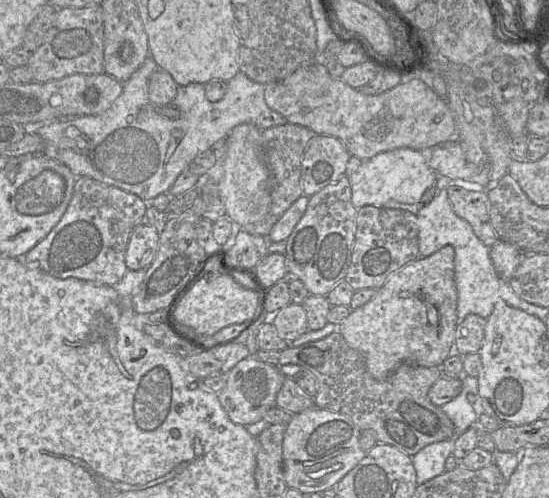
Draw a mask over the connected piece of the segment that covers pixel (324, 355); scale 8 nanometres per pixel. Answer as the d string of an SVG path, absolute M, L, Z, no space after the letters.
M340 332L284 350L259 350L256 358L275 367L296 364L310 371L317 385L313 398L315 406L349 416L360 430L375 430L378 443L392 445L409 456L455 434L453 422L429 398L430 388L443 375L439 366L403 363L386 379L376 380L368 372L362 355L346 342Z

